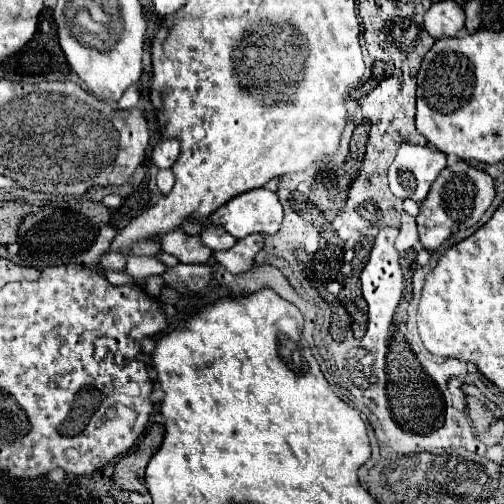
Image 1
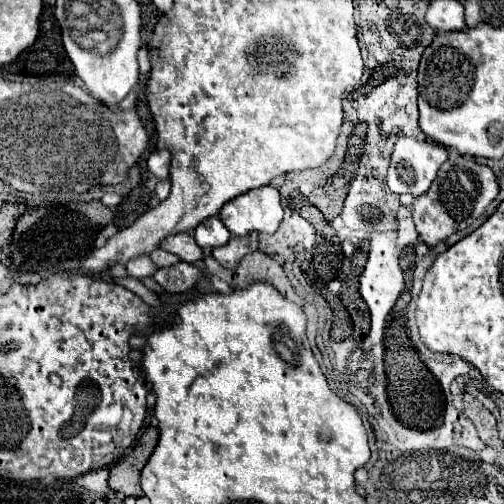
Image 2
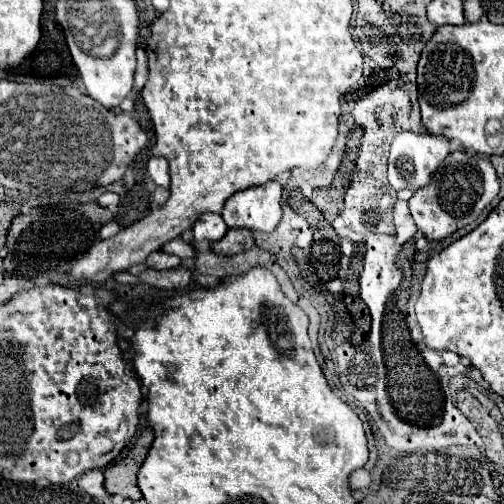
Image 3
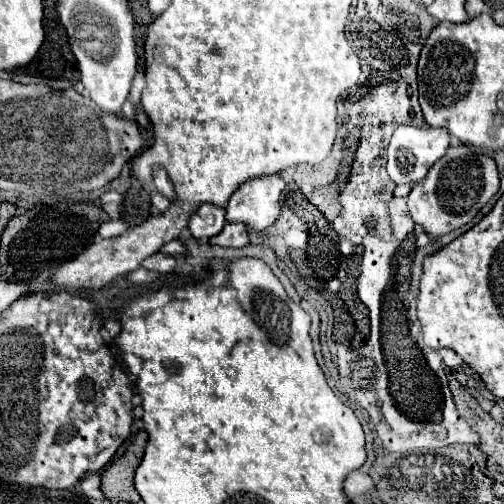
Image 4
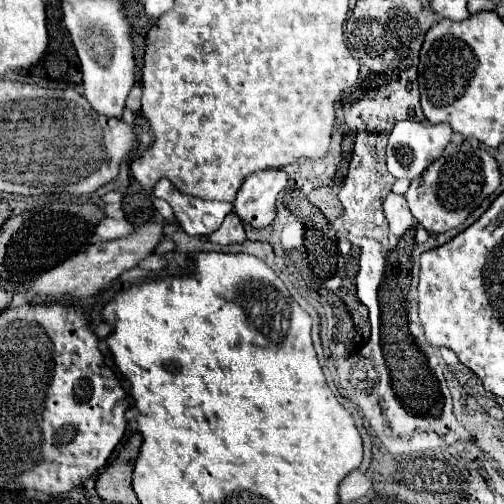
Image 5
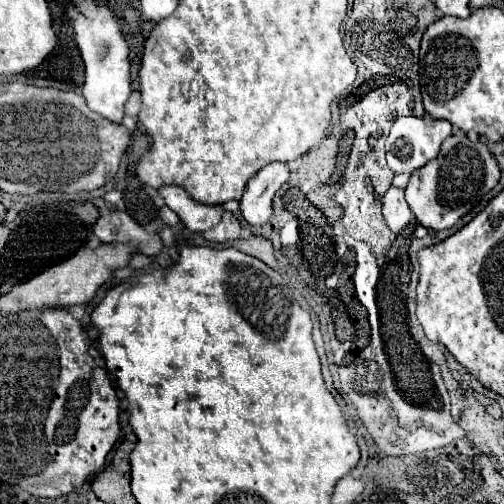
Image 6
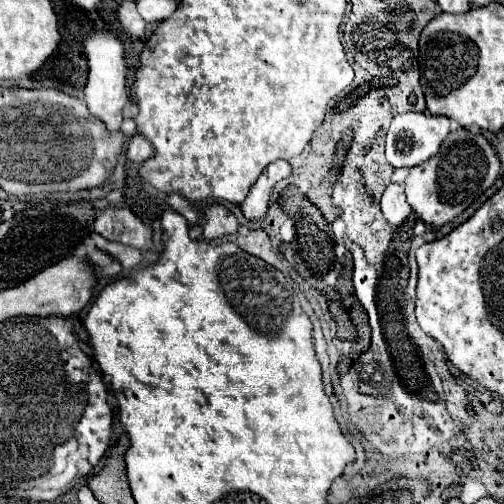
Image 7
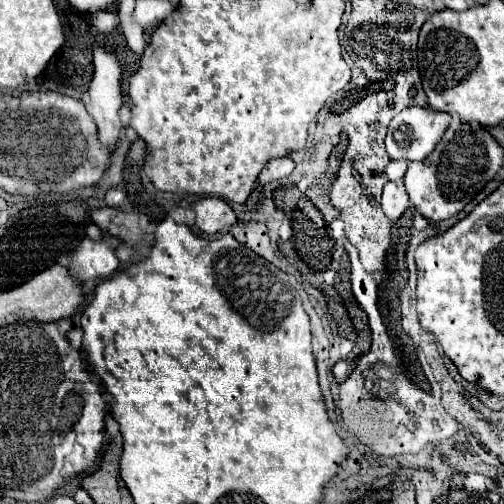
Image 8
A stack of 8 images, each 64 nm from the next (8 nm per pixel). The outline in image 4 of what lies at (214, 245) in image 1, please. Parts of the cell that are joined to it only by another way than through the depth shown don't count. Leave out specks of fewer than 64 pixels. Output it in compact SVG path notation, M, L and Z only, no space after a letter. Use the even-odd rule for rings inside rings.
M200 204L188 220L188 230L194 238L212 238L216 236L224 226L224 208L212 206L212 204Z

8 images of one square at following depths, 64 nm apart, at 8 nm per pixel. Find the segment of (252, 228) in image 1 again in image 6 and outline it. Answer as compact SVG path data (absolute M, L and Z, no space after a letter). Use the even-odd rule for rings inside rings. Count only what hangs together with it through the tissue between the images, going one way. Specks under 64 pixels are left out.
M284 162L264 166L248 184L240 200L240 212L248 224L266 224L272 216L272 198L288 180L290 170Z

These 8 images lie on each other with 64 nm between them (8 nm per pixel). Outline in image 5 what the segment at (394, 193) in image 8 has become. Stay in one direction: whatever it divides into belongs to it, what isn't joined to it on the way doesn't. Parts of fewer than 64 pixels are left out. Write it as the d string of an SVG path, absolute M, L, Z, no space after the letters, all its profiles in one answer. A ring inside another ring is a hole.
M390 192L386 196L386 200L384 200L384 216L386 216L388 224L390 224L390 232L394 236L398 236L398 238L414 224L414 216L412 216L412 212L408 208L408 202L406 202L406 198L402 194Z

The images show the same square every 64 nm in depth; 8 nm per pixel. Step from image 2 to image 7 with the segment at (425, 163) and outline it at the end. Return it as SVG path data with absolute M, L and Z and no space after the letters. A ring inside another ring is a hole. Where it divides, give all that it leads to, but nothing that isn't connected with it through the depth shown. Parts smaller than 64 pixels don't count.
M404 112L394 116L390 130L386 134L386 160L394 166L416 166L428 158L432 158L444 138L450 132L450 120L446 116L432 116L430 112Z

